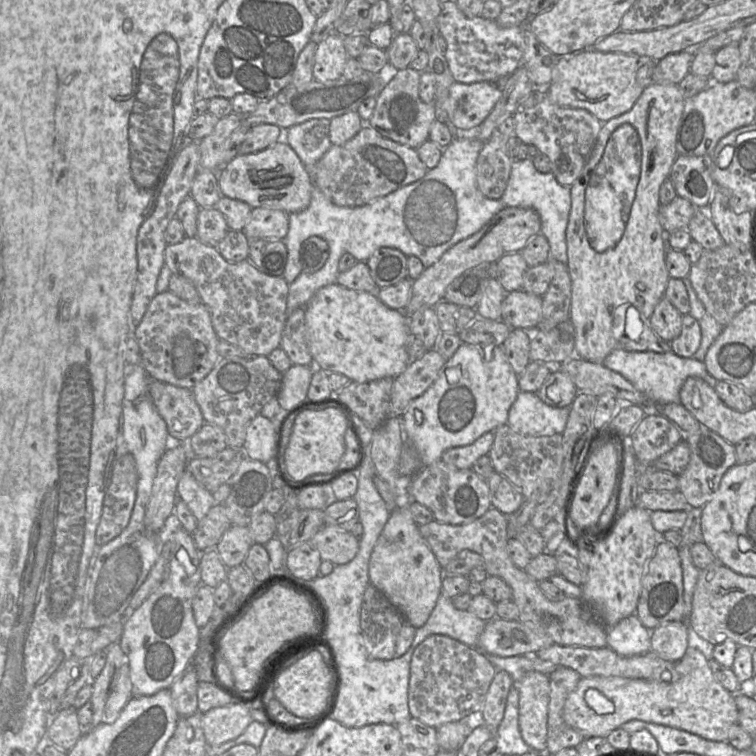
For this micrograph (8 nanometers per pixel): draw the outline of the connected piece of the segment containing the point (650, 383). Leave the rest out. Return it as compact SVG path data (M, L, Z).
M621 348L613 350L602 364L626 378L638 391L644 394L649 401L656 404L680 402L680 389L688 377L698 377L706 381L713 388L718 382L707 371L704 362L692 358L683 358L673 352L637 352L625 351Z

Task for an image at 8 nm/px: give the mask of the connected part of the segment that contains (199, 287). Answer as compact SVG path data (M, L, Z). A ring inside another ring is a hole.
M196 236L167 244L164 262L172 273L181 274L193 283L201 302L209 309L220 340L239 346L252 356L268 356L280 347L290 285L283 276L266 275L250 260L228 262L217 247L201 242Z

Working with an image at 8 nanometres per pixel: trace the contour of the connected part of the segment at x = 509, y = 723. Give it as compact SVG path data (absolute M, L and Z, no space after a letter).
M512 685L507 697L503 719L497 730L493 733L500 754L523 755L533 751L521 736L518 725L518 706L518 689Z

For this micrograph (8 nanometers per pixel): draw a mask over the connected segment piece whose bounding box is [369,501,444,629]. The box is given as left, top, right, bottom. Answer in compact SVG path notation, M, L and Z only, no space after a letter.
M410 503L391 511L369 562L370 584L375 586L403 615L406 623L418 629L428 620L442 593L443 569L421 536Z

